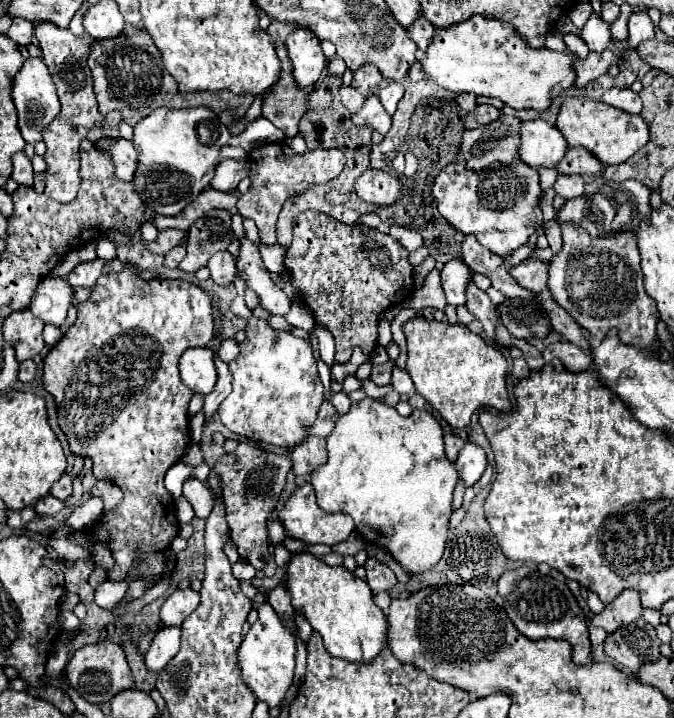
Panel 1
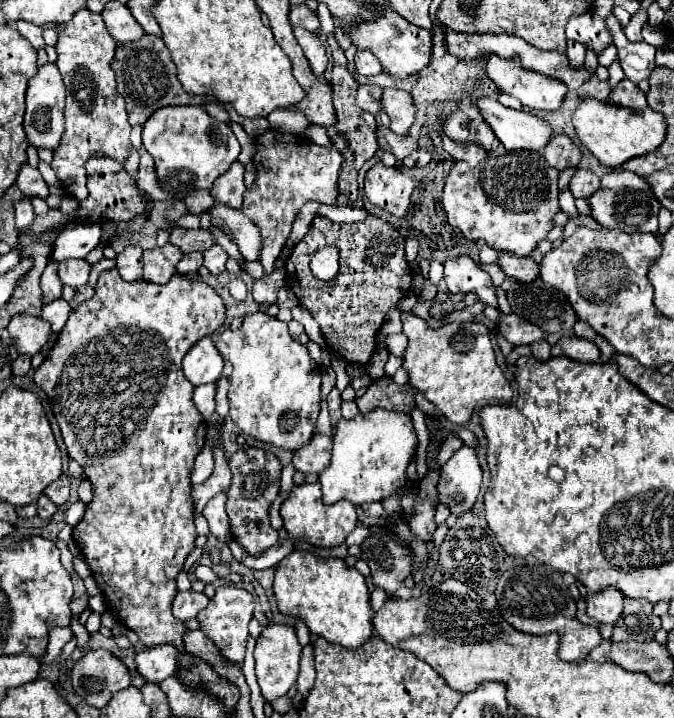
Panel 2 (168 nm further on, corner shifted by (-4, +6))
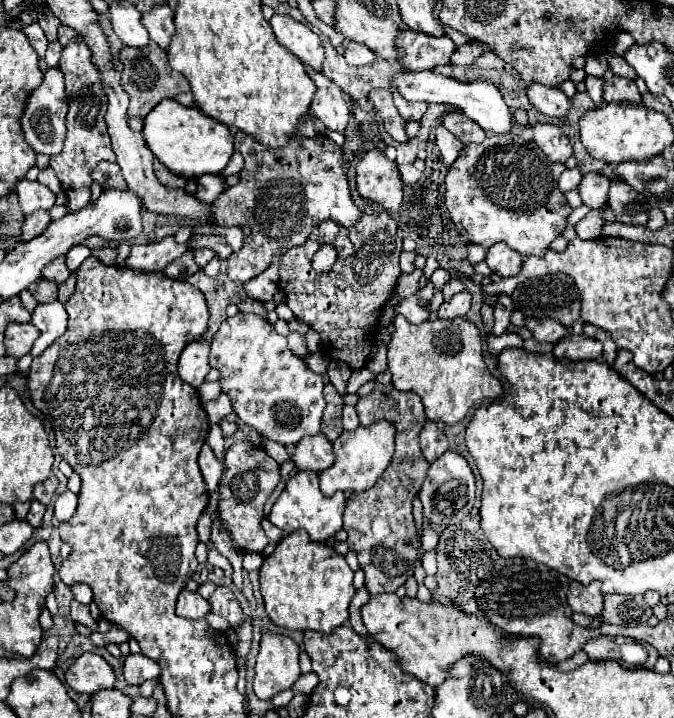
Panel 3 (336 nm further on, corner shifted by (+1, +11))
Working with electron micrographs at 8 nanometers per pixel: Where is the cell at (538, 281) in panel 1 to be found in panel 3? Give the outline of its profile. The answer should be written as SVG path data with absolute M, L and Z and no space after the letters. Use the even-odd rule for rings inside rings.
M496 243L488 249L486 263L492 269L492 273L496 273L500 277L510 277L510 275L516 275L520 271L522 255L508 249L504 243Z

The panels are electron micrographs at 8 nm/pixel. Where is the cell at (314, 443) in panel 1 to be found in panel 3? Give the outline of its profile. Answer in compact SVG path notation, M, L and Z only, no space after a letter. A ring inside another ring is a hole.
M322 433L304 437L296 445L296 453L294 453L292 461L296 463L298 469L312 469L312 471L320 473L334 463L332 443Z

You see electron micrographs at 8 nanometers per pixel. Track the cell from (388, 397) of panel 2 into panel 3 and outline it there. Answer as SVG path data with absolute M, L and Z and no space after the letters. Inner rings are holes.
M376 385L370 395L358 401L356 411L364 427L380 419L396 427L396 449L390 467L384 471L380 481L376 481L374 489L352 493L346 499L344 511L344 529L348 531L346 543L358 555L358 563L366 575L366 589L374 597L380 593L394 593L400 585L404 585L406 579L414 575L414 563L420 559L418 533L412 519L412 499L416 497L430 467L418 445L418 435L426 417L416 393L396 391L392 385ZM374 521L384 521L384 531L374 531Z

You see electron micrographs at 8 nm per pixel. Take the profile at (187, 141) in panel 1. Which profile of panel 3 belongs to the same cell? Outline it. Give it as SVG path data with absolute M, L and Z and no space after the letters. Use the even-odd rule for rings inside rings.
M164 99L144 119L144 139L156 159L172 173L196 179L204 173L220 173L234 153L234 137L226 125L208 119L196 107L184 107L174 99Z

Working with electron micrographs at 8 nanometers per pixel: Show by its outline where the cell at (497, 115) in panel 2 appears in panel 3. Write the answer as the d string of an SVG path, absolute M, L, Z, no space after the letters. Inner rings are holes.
M402 71L392 77L394 89L406 99L406 101L424 101L424 103L444 103L454 109L462 109L464 115L468 115L472 121L476 121L484 131L492 131L494 135L504 135L512 127L512 115L496 89L496 85L486 81L474 81L474 83L460 83L452 77L438 75L432 71Z

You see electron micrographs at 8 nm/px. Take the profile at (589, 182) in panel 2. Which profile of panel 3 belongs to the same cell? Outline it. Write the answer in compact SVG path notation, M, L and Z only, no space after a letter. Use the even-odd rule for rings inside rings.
M586 173L580 183L580 197L592 209L602 209L608 201L610 181L600 173Z

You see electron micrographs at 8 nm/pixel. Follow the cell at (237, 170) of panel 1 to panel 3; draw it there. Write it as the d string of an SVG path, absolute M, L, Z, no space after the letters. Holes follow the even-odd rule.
M202 175L196 179L196 197L198 201L204 203L212 203L226 187L224 187L224 179L220 175Z

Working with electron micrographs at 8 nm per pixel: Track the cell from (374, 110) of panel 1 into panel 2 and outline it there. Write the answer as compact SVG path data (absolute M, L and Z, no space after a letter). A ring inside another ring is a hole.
M383 88L381 110L391 118L391 130L395 134L405 134L415 120L415 106L411 96L399 88Z

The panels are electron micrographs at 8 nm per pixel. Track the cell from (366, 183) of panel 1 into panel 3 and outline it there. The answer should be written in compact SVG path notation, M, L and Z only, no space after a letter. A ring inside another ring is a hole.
M378 149L364 153L356 165L356 191L390 213L396 213L404 201L398 167Z

